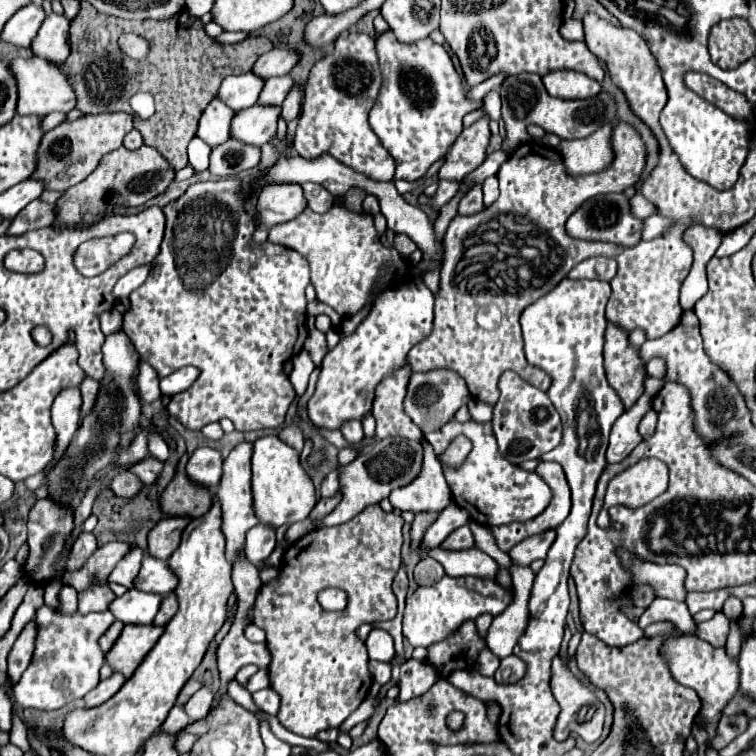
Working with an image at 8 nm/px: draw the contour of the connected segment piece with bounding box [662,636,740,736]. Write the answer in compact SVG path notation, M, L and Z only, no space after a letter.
M678 636L678 638L668 638L662 654L666 656L666 662L670 664L674 680L678 680L682 686L688 686L696 690L696 694L702 698L702 710L700 716L706 718L706 732L714 736L714 728L720 720L722 708L728 704L728 700L736 694L740 686L740 668L738 660L730 658L726 654L726 646L710 646L704 640L698 640L696 636Z

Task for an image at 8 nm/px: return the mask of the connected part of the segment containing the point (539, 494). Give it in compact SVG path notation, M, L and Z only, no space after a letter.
M450 420L440 430L426 434L426 440L432 444L438 458L458 434L464 434L472 442L472 450L460 466L442 464L442 472L452 490L454 502L464 506L474 522L482 526L502 526L536 518L546 510L546 506L550 504L550 486L536 472L528 472L516 464L510 464L498 452L490 422Z

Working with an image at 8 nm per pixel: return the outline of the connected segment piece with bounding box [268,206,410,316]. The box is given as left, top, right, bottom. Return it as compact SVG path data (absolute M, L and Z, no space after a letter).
M340 206L330 208L326 214L316 214L306 208L294 220L272 226L268 240L300 252L308 260L318 300L332 306L342 316L354 316L364 306L374 304L376 296L382 292L382 288L376 288L382 268L392 272L388 288L410 280L410 262L404 260L398 250L382 246L370 214L360 216Z

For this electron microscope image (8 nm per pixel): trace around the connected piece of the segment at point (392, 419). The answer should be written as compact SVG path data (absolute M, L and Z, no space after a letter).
M410 364L384 376L376 388L374 396L374 418L376 418L376 438L402 436L408 440L422 440L420 428L404 412L404 396L410 380Z

